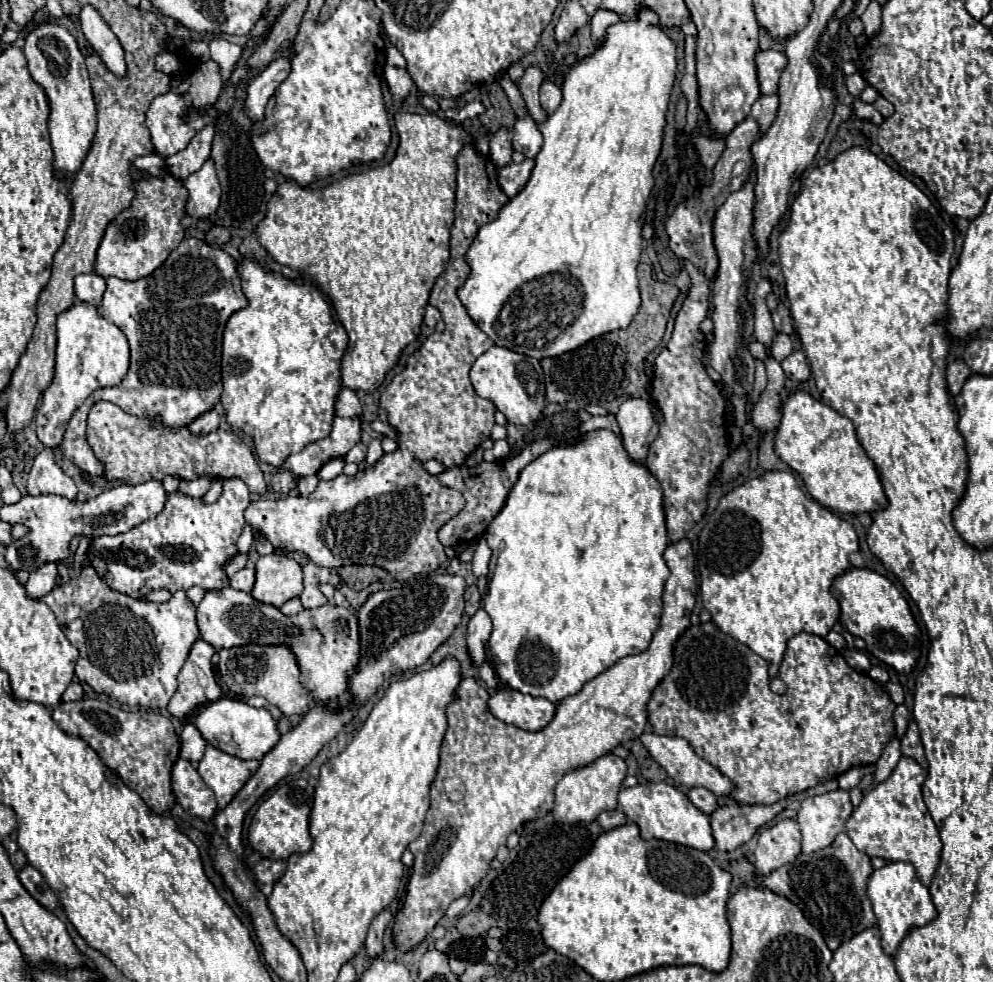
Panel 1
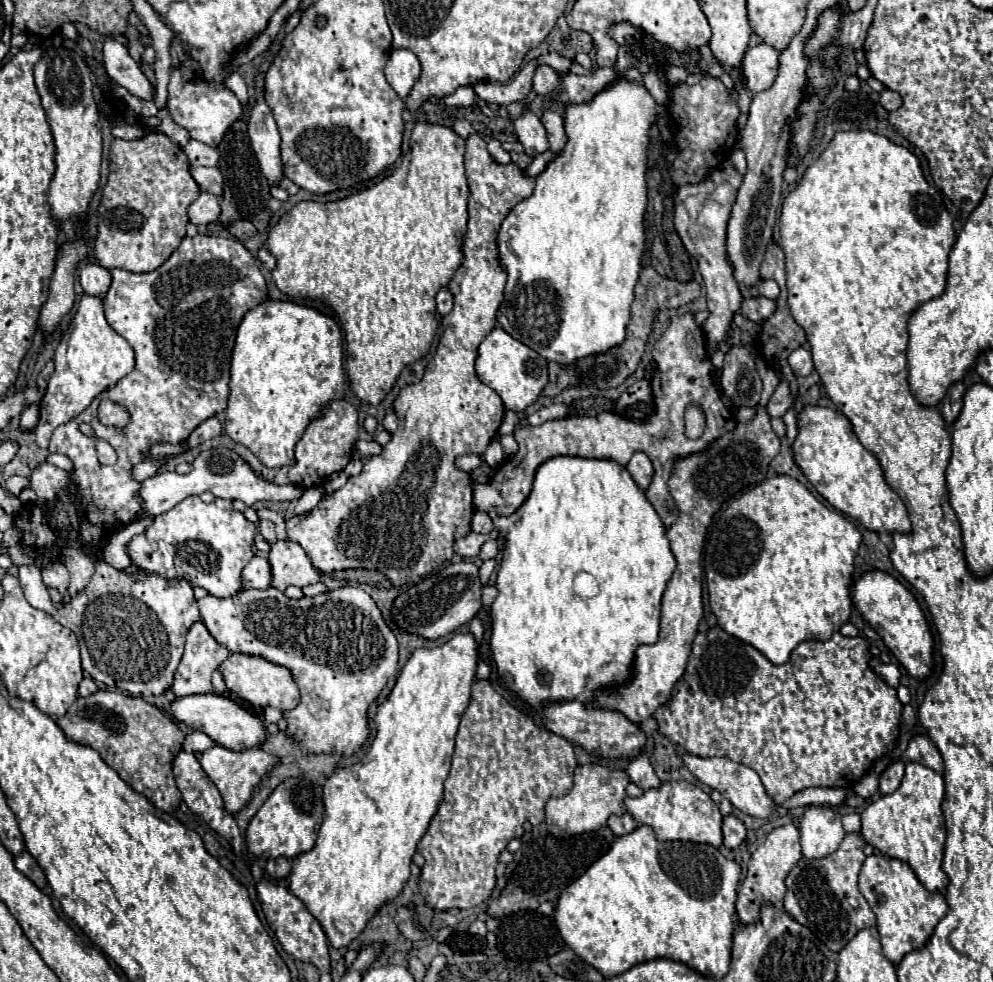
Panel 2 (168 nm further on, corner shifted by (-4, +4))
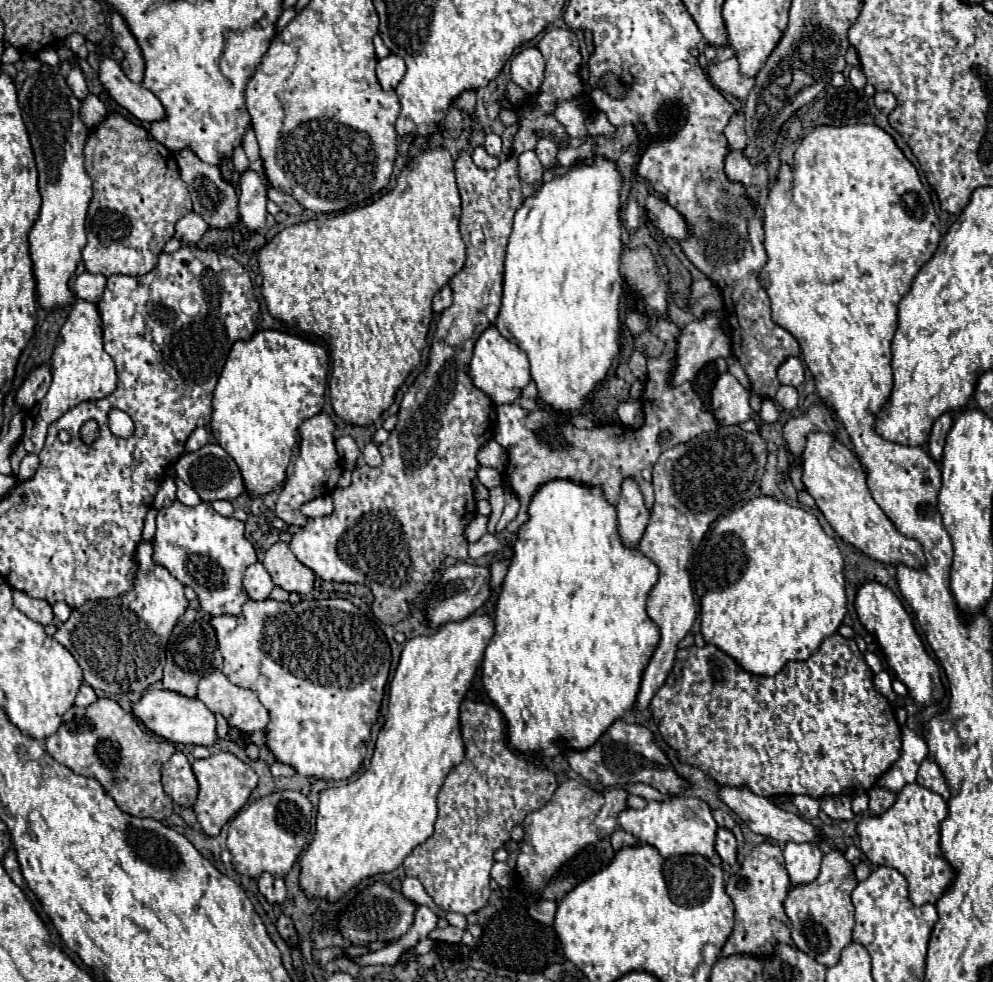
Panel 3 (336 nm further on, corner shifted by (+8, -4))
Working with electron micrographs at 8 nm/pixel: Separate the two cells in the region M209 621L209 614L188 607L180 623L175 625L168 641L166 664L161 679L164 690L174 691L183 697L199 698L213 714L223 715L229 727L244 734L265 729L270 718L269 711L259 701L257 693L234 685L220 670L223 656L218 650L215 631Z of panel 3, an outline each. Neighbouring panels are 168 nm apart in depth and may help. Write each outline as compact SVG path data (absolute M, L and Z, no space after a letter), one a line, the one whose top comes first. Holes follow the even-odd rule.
M188 607L180 623L175 625L166 650L166 664L163 669L164 690L174 691L183 697L196 698L200 679L216 671L223 664L223 656L218 650L215 631L209 625L210 616Z
M219 667L199 680L196 698L199 698L213 714L223 715L229 727L240 730L244 734L252 734L254 731L265 729L270 718L269 711L261 704L257 693L231 683Z

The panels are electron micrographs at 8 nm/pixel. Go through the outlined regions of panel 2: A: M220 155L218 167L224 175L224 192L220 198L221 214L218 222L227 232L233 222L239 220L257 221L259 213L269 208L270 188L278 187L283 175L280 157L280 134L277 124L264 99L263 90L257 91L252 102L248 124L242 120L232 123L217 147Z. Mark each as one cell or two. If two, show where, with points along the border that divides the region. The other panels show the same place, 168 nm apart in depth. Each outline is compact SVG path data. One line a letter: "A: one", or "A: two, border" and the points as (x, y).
A: two, border (248, 124), (247, 136), (256, 163), (271, 186)

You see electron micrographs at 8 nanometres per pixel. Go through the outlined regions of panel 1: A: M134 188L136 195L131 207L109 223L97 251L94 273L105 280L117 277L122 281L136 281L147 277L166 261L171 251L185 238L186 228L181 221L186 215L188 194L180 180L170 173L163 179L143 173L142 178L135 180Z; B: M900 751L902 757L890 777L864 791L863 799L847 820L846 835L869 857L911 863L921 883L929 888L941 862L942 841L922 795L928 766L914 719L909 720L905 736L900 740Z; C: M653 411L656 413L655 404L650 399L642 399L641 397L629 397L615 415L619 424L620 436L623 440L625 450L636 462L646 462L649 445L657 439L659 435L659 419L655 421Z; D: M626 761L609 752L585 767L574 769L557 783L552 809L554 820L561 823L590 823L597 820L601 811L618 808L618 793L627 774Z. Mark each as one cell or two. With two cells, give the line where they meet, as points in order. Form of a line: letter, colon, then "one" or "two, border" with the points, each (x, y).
A: one
B: two, border (902, 755), (910, 756), (925, 768)
C: one
D: one

